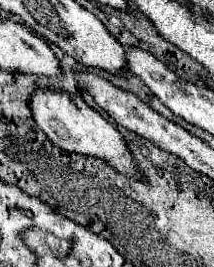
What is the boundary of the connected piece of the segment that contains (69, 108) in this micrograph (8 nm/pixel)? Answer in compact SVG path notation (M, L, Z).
M36 88L30 96L30 112L38 128L44 130L44 134L62 150L66 152L78 152L78 154L88 154L106 160L114 168L122 170L126 176L140 176L136 170L136 164L120 136L120 132L106 122L94 108L90 108L82 96L78 94L68 94L64 90L52 90L52 88Z

